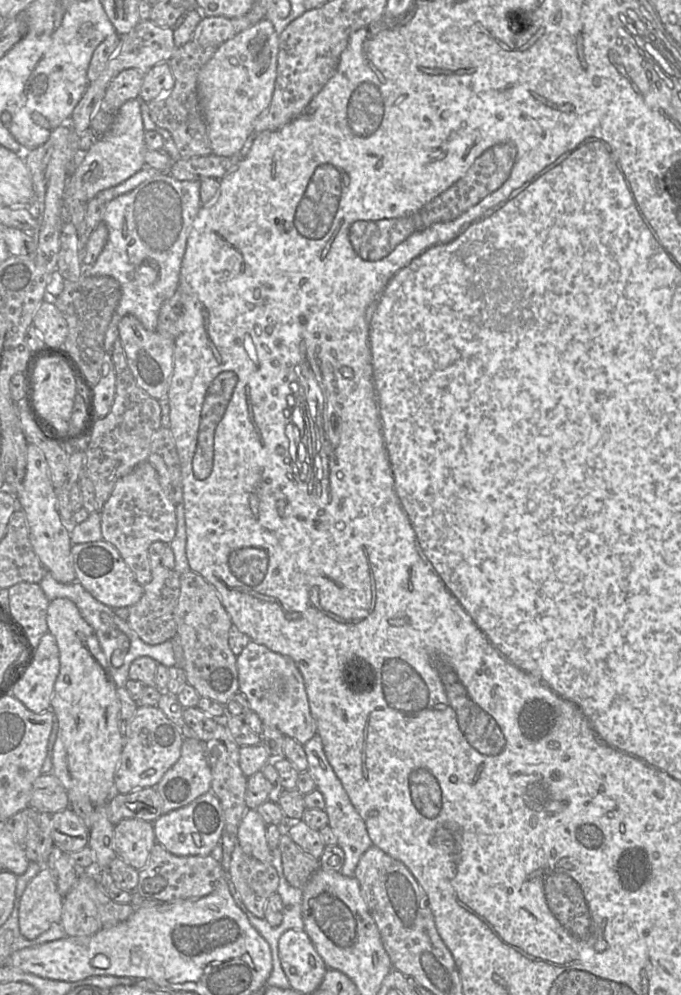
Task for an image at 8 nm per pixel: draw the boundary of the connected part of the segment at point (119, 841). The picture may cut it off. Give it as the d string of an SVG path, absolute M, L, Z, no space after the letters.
M127 818L114 826L114 849L117 858L140 871L156 844L153 822Z

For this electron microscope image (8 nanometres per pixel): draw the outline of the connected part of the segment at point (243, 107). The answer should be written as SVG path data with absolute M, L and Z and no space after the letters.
M262 19L216 48L197 77L198 101L205 121L212 154L222 157L245 155L253 139L253 122L270 105L277 77L279 34L273 24Z

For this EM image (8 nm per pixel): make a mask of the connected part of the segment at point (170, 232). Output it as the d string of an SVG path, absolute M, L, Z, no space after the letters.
M168 173L153 175L131 192L120 195L105 205L102 223L108 229L108 239L95 263L83 266L83 276L109 276L117 280L121 289L117 314L120 317L133 315L145 329L155 331L162 305L173 296L179 285L187 239L202 206L199 181L180 181Z

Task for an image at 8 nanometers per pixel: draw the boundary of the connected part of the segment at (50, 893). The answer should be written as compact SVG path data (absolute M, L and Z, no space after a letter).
M47 866L28 883L18 907L19 930L26 939L35 939L52 924L60 923L63 896Z

